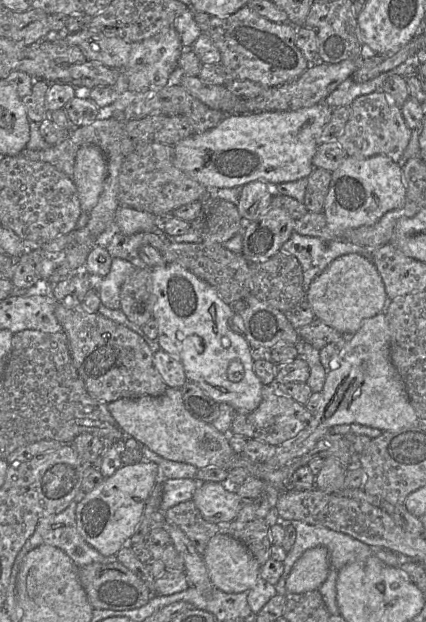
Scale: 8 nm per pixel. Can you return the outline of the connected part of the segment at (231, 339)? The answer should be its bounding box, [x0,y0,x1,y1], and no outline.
[151,263,263,412]

